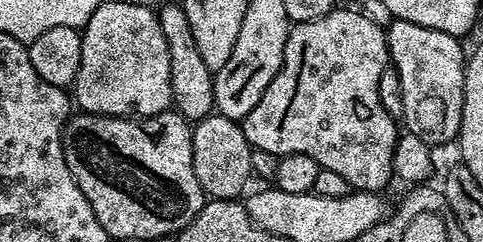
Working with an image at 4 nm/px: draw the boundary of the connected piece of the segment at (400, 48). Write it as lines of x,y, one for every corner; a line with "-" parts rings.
391,20
386,29
386,45
390,49
392,68
398,73
402,84
403,113
405,128
424,139
431,147
446,145
459,136
462,128
462,92
466,90
467,58
462,57
462,41
451,33
439,29
429,29
416,23

